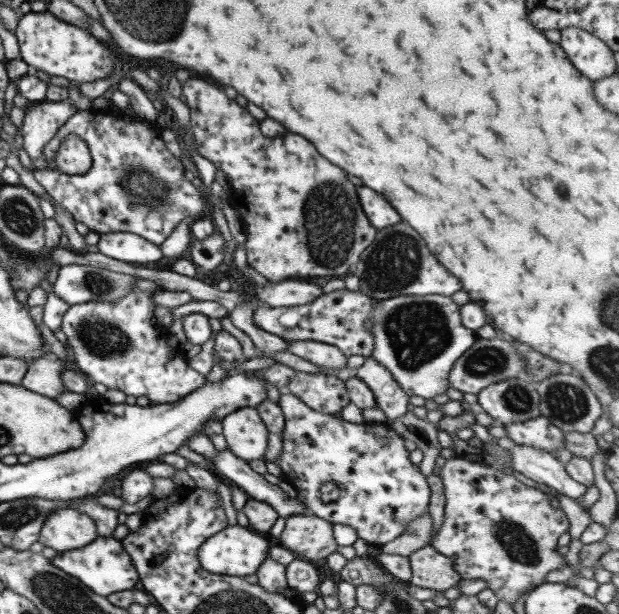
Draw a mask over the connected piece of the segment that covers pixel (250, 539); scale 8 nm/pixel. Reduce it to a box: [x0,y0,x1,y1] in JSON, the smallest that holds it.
[197,524,269,576]

